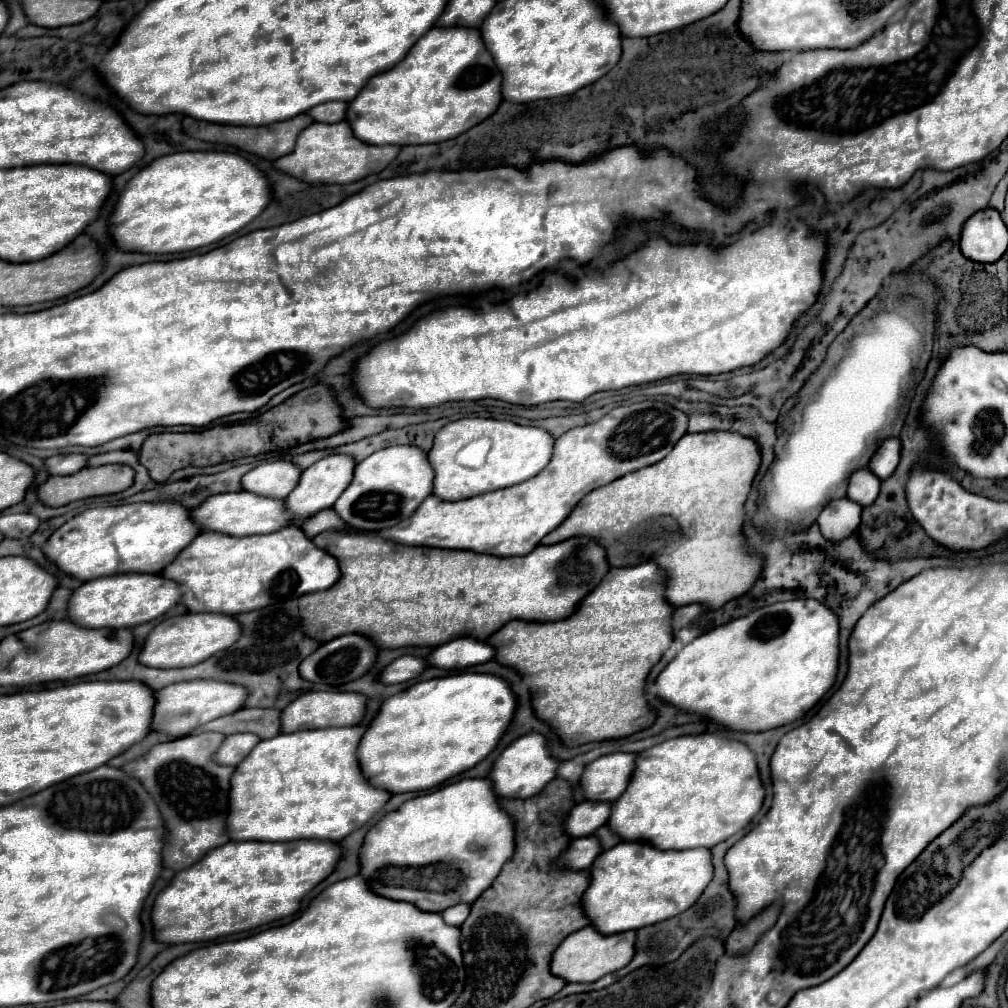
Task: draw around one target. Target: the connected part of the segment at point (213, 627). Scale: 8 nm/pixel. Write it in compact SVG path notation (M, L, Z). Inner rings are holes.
M183 614L165 618L161 624L157 624L151 634L147 636L139 662L151 668L183 668L199 664L201 660L207 660L209 656L223 652L241 636L241 624L237 624L235 616L229 614Z

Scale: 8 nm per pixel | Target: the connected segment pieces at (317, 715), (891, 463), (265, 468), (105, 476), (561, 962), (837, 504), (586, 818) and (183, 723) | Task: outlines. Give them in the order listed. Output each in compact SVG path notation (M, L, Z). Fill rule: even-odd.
M305 692L283 710L281 730L297 732L329 726L355 726L363 720L365 712L367 712L367 696L359 692Z
M887 438L883 440L883 444L879 446L879 450L873 454L869 468L875 476L879 476L881 480L885 480L887 476L891 476L899 464L899 454L901 454L901 440L899 438Z
M277 460L253 468L243 476L241 484L243 490L251 490L259 496L285 498L299 484L299 478L301 478L299 466L287 460Z
M107 464L83 468L71 476L51 476L37 488L37 496L45 506L57 508L69 502L123 492L133 484L133 468L125 464Z
M585 926L573 934L569 934L563 944L553 952L551 960L551 972L567 982L595 982L605 974L613 974L629 964L633 960L635 952L635 930L619 932L619 934L601 934L593 926Z
M849 498L831 500L817 518L817 524L825 538L841 540L857 530L861 522L861 506Z
M579 802L571 812L569 820L565 822L565 832L571 838L581 838L581 836L591 836L595 830L599 830L603 824L607 824L611 816L613 804L609 802Z
M191 680L181 684L171 684L169 688L161 688L157 696L155 706L155 718L153 718L153 730L167 732L173 738L179 738L187 734L191 728L203 726L219 716L233 714L245 706L245 700L249 692L241 688L241 684L229 684L223 680Z

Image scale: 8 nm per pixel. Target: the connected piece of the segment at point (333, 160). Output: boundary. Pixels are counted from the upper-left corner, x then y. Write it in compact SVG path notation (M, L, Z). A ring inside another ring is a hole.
M313 122L299 134L297 146L291 154L279 158L275 162L277 168L293 174L299 180L305 182L329 182L329 184L349 184L363 180L369 174L381 172L387 168L399 154L401 146L373 146L367 142L361 142L355 138L349 122L337 122L337 124L325 124L325 122Z

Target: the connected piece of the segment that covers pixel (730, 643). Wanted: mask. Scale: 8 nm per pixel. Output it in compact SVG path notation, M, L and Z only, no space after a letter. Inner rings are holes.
M789 600L789 602L777 602L771 606L763 606L753 610L747 616L741 616L737 620L731 620L729 624L721 624L721 628L713 628L701 636L697 636L697 640L689 642L677 656L673 662L669 662L669 666L659 674L659 678L655 680L651 692L657 694L659 698L663 698L665 702L671 702L673 706L687 710L687 712L697 712L703 714L707 718L717 720L719 724L725 724L731 730L747 730L747 732L761 732L761 730L769 730L769 728L777 728L783 724L789 724L797 718L801 718L807 710L811 710L833 686L835 678L837 678L837 668L839 668L839 624L837 624L837 614L831 612L827 606L823 606L817 600Z

